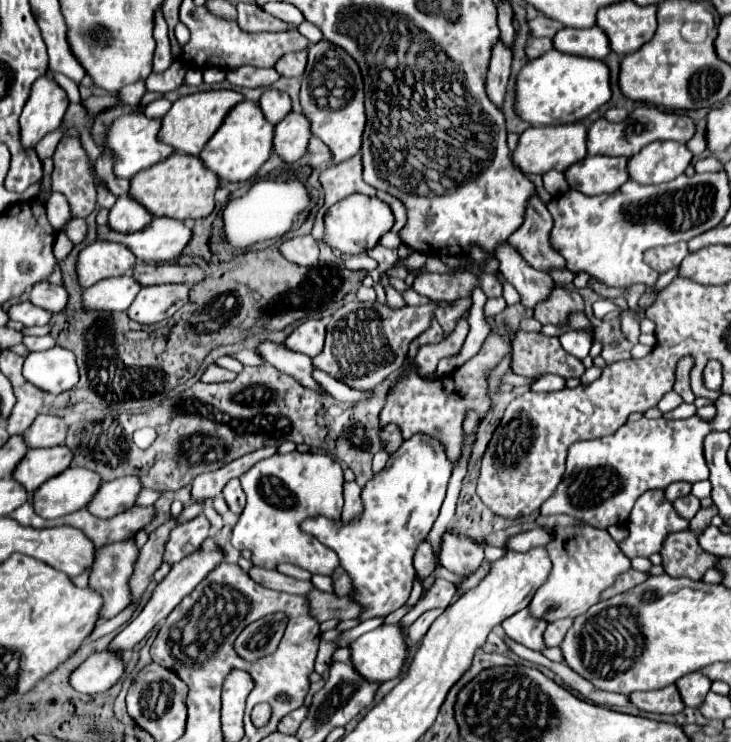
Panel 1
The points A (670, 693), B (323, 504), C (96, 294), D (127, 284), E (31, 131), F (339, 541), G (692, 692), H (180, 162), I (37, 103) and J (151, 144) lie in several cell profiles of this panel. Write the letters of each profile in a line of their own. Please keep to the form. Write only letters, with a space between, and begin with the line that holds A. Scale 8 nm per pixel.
A
B
C D
E I
F
G
H
J

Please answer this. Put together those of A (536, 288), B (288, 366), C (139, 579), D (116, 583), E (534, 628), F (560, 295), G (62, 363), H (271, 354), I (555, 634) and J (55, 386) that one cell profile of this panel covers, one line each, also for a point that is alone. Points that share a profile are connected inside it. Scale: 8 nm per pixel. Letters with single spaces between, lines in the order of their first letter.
A
B H
C
D
E
F
G J
I

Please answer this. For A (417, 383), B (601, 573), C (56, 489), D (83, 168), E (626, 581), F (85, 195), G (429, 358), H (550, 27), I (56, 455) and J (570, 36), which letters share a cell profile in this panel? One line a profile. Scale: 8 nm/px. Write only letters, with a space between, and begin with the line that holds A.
A
B
C
D F
E
G
H
I
J

